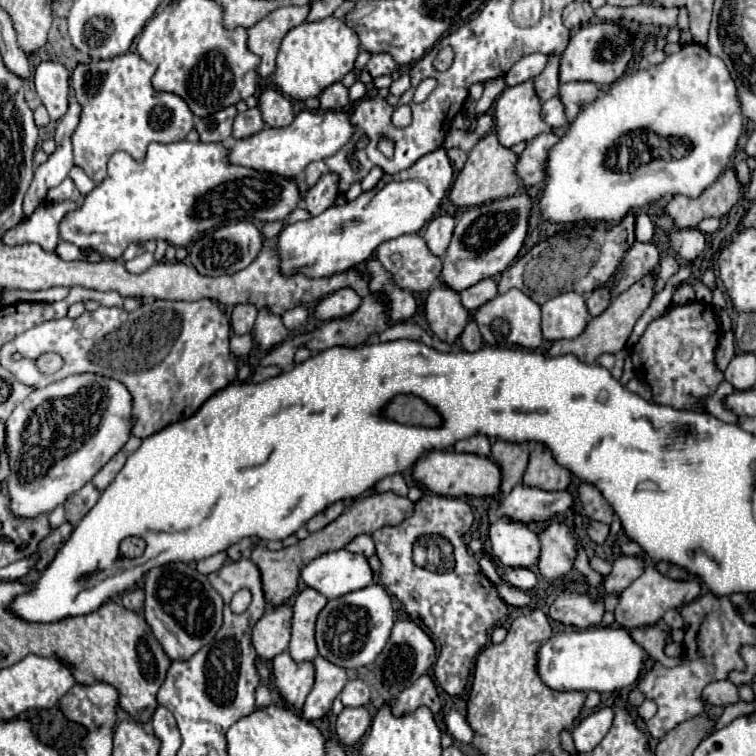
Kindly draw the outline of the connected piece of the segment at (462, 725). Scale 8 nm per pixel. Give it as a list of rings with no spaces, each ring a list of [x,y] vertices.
[[[448,710],[446,716],[444,716],[442,720],[444,720],[446,730],[448,730],[456,740],[466,742],[466,744],[472,742],[474,732],[472,732],[472,728],[466,724],[466,720],[464,720],[464,716],[462,716],[460,712],[456,712],[456,710]]]

